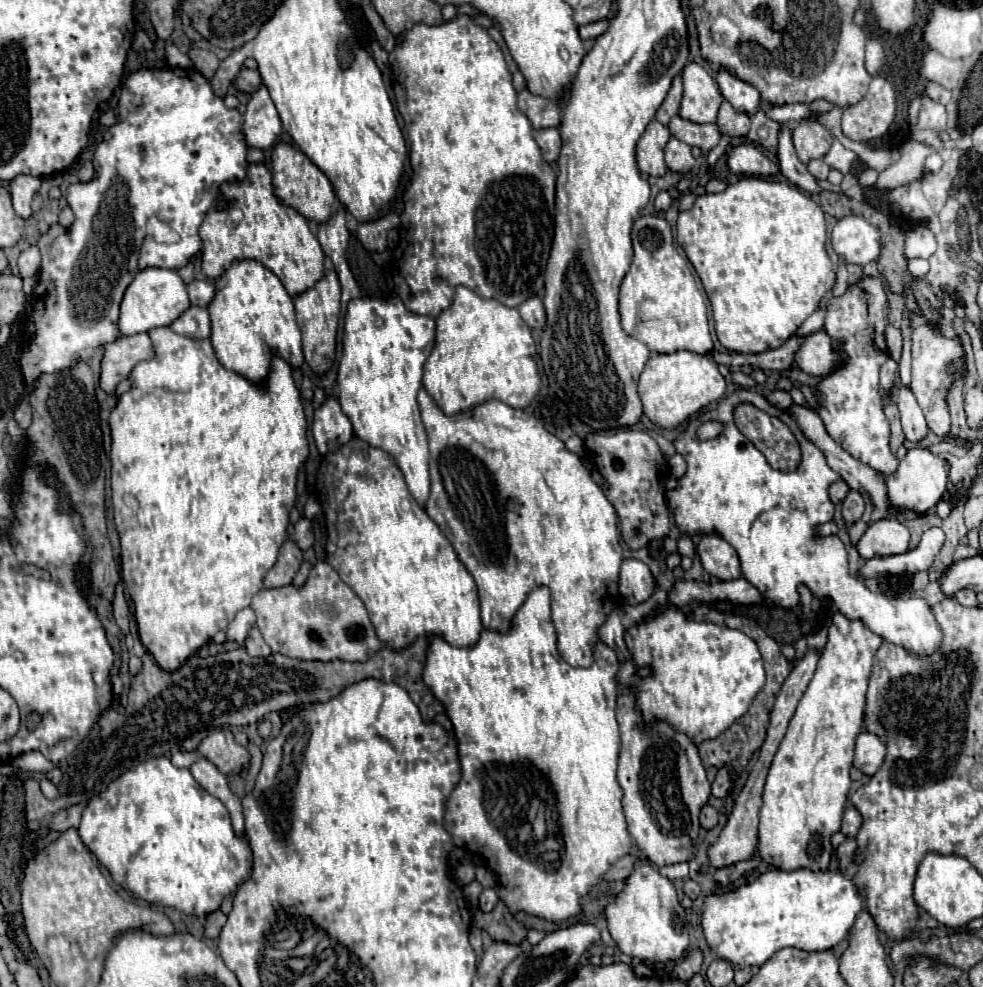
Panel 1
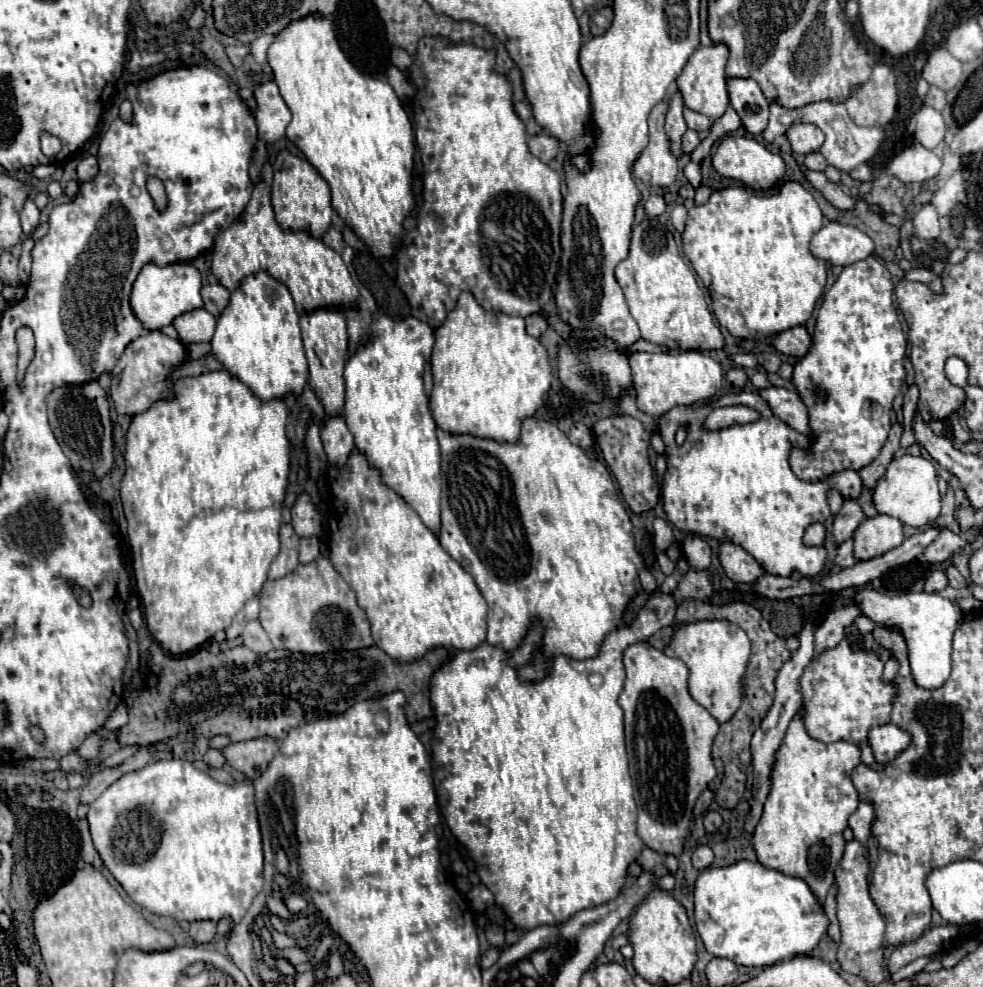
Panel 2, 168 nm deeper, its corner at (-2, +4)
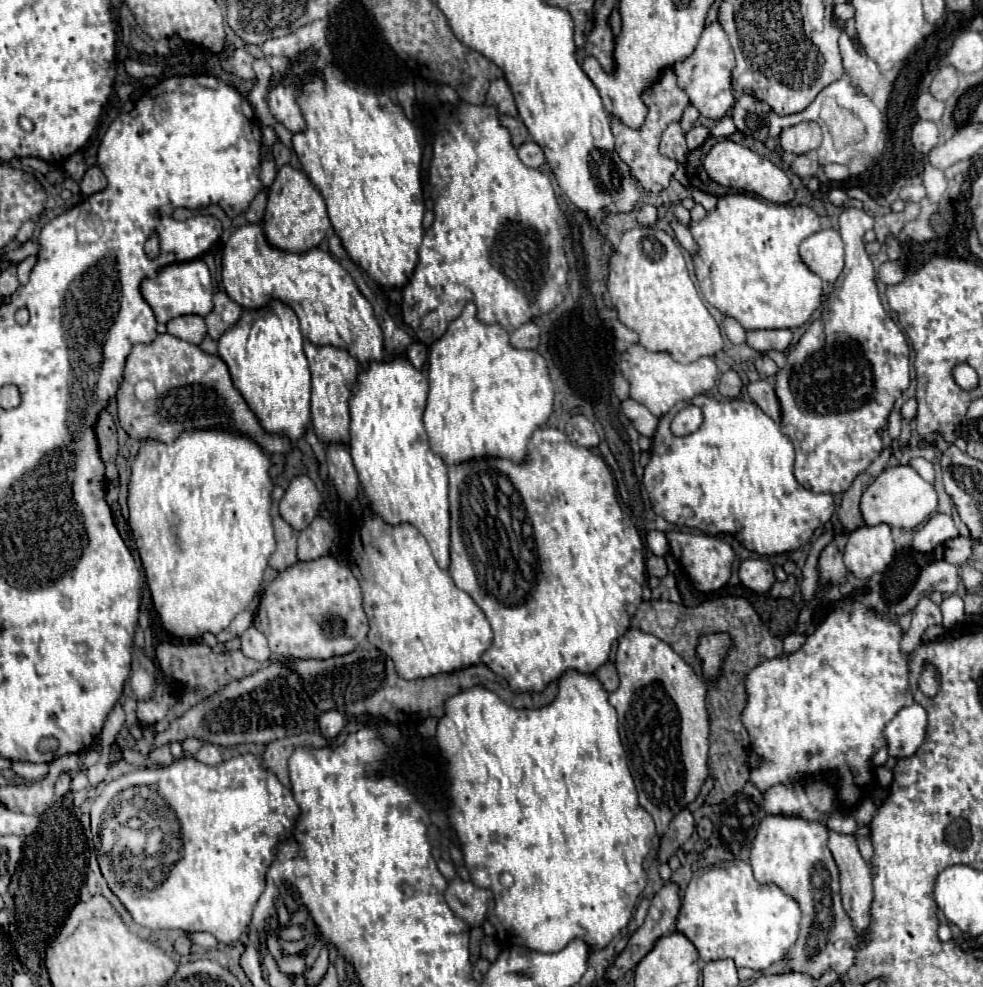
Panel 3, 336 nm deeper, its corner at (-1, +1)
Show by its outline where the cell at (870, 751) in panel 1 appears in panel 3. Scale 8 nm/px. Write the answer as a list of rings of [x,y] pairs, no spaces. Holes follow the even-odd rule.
[[[913,703],[901,709],[883,731],[889,755],[895,759],[911,757],[925,739],[925,727],[927,727],[927,713],[921,705]]]

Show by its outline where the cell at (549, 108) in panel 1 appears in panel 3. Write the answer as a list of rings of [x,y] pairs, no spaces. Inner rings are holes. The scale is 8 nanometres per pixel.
[[[501,115],[501,123],[511,131],[513,143],[515,143],[517,147],[529,139],[529,131],[527,131],[527,127],[525,127],[525,123],[523,123],[521,119],[509,117],[509,115]]]

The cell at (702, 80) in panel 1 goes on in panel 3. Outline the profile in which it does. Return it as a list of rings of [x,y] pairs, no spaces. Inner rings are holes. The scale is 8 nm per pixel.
[[[713,21],[709,27],[703,29],[703,35],[699,37],[697,49],[691,57],[687,57],[683,63],[677,63],[673,67],[677,75],[677,85],[689,95],[691,105],[707,119],[721,119],[729,113],[729,109],[735,103],[733,97],[733,85],[731,85],[731,69],[735,67],[735,57],[733,57],[733,47],[721,29],[717,21]]]

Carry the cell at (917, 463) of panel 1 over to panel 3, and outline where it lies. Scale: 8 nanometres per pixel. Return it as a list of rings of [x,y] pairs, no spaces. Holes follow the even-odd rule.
[[[897,465],[885,469],[863,493],[861,511],[867,525],[887,523],[889,527],[915,529],[925,523],[937,509],[937,493],[931,483],[921,479],[921,475],[911,465]]]

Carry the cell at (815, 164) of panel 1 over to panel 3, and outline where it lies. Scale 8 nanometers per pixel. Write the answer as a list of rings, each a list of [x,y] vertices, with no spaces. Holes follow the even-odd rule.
[[[799,155],[799,157],[793,159],[791,169],[793,169],[801,179],[805,179],[805,177],[813,177],[813,175],[817,173],[819,163],[817,163],[811,155]]]

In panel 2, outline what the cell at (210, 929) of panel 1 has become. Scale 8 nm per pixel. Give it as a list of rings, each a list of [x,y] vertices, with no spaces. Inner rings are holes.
[[[212,920],[192,922],[188,934],[190,934],[190,938],[192,938],[196,944],[212,942],[212,940],[214,940],[214,934],[216,934],[216,922],[212,922]]]

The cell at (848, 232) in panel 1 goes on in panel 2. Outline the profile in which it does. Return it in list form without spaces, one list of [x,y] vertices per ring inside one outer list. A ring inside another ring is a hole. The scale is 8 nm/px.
[[[828,222],[812,236],[810,252],[832,266],[848,266],[870,256],[874,242],[856,226]]]

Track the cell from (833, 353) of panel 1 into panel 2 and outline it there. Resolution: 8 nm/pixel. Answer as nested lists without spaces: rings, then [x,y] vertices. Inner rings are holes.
[[[796,326],[796,328],[790,328],[790,330],[776,334],[774,340],[772,340],[772,346],[786,356],[790,354],[790,356],[800,358],[812,346],[812,338],[810,338],[810,334],[806,332],[804,326]]]

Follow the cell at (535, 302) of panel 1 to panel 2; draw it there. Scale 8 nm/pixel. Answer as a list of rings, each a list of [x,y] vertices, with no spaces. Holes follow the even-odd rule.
[[[532,314],[532,316],[526,318],[526,332],[528,332],[530,336],[540,338],[546,328],[548,328],[548,322],[546,322],[546,318],[542,318],[540,314]]]

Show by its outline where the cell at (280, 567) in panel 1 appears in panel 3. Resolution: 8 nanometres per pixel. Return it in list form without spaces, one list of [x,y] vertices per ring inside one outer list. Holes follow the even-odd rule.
[[[273,517],[273,527],[275,527],[275,539],[277,539],[277,549],[269,559],[269,565],[277,571],[285,571],[297,561],[297,537],[291,525],[283,517]]]

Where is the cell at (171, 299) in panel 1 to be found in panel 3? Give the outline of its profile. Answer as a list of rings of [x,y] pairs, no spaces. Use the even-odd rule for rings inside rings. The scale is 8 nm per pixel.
[[[201,259],[191,261],[191,263],[173,263],[173,265],[163,267],[163,271],[159,271],[157,277],[143,279],[141,295],[149,303],[149,307],[153,309],[155,319],[159,323],[167,323],[179,315],[201,315],[201,317],[205,317],[213,309],[211,275],[209,275],[207,265]]]

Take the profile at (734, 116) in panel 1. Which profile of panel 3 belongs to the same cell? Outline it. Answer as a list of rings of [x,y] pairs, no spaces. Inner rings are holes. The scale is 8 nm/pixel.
[[[725,115],[723,119],[719,119],[715,123],[715,127],[709,131],[709,139],[725,139],[729,135],[733,135],[737,129],[735,129],[735,123],[729,115]]]

